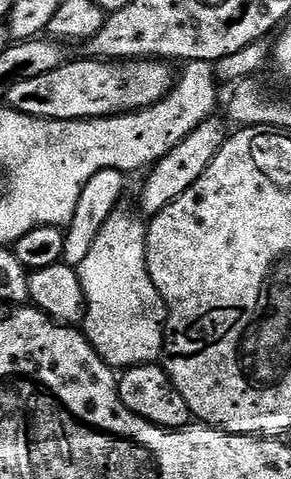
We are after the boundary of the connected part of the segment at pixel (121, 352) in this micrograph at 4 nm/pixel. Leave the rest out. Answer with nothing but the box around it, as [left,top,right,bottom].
[75,209,165,369]

